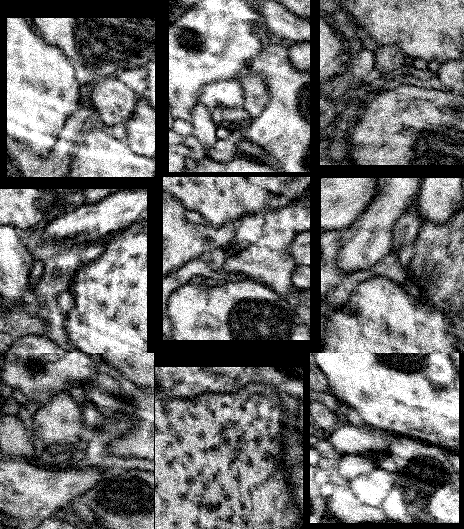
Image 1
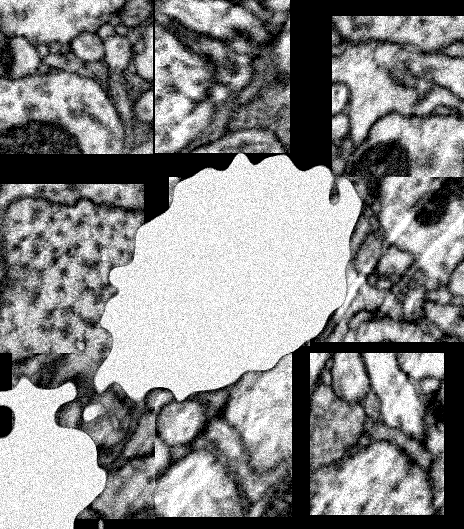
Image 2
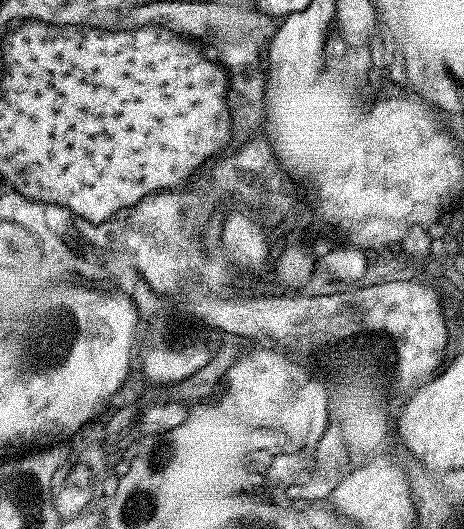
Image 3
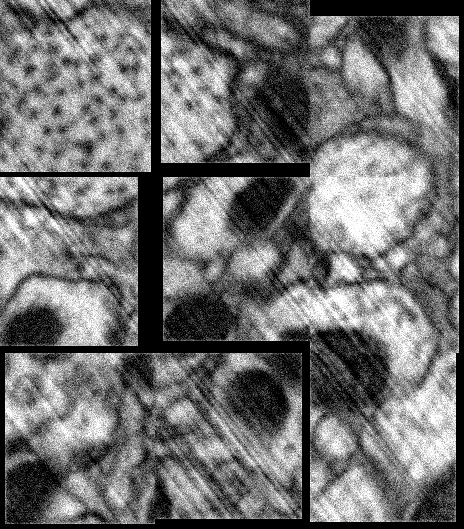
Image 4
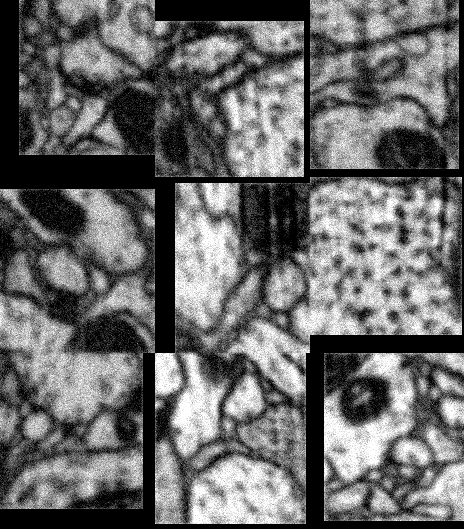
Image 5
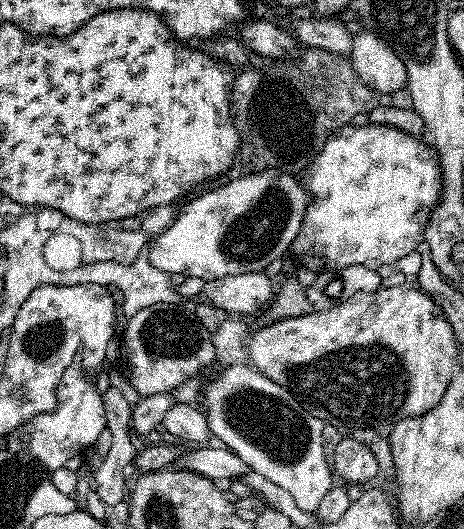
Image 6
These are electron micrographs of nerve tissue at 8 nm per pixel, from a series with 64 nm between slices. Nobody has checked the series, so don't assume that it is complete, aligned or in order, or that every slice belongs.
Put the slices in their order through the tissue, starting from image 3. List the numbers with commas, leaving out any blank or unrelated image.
3, 1, 2, 5, 4, 6

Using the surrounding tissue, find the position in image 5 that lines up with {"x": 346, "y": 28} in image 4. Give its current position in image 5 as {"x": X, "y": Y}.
{"x": 257, "y": 373}

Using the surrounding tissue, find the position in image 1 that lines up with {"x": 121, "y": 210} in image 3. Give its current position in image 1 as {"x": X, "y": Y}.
{"x": 197, "y": 215}

